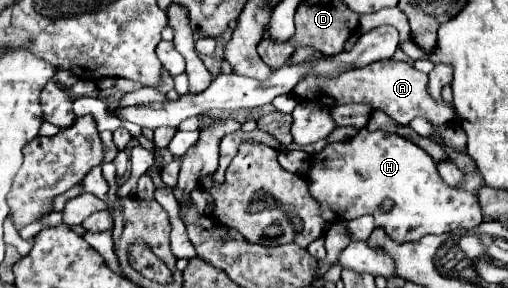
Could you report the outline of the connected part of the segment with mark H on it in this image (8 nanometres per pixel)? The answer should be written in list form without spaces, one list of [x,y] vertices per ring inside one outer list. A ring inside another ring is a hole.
[[[362,128],[350,140],[328,144],[320,154],[312,154],[306,182],[326,224],[372,214],[376,226],[384,226],[394,242],[412,242],[426,234],[444,234],[450,230],[472,230],[482,222],[476,194],[444,184],[434,158],[400,134]],[[384,200],[394,202],[386,212],[382,210]]]

